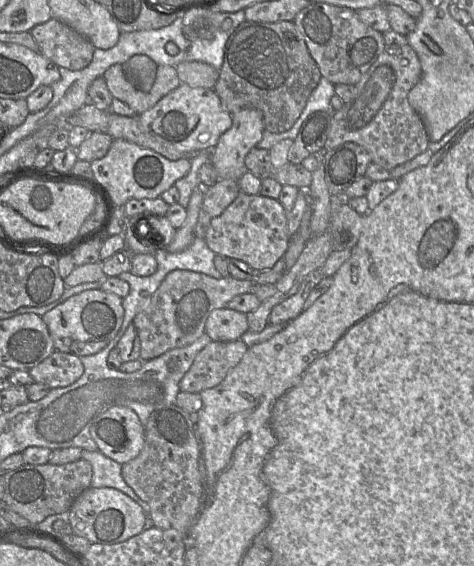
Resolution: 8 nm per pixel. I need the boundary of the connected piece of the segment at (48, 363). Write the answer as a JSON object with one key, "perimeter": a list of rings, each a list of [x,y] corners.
{"perimeter":[[[55,350],[28,373],[33,382],[53,389],[73,384],[82,376],[83,371],[84,367],[78,356]]]}

